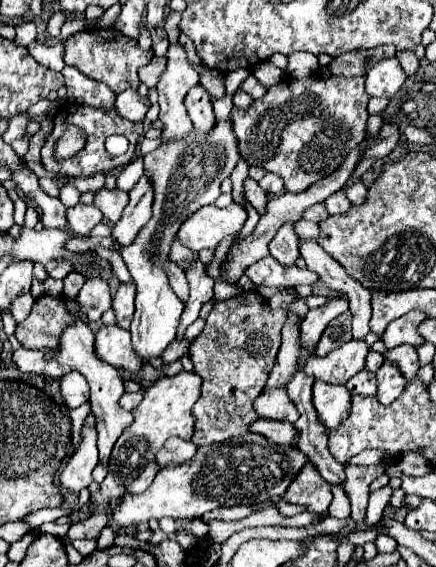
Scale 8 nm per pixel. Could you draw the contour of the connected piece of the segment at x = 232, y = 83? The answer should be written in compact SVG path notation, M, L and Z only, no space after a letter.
M238 68L227 73L225 77L226 95L234 94L241 83L249 76L249 71L244 68Z

